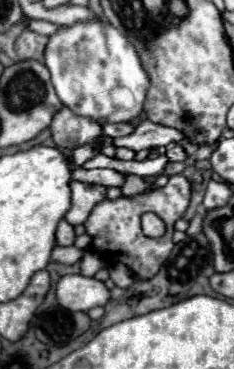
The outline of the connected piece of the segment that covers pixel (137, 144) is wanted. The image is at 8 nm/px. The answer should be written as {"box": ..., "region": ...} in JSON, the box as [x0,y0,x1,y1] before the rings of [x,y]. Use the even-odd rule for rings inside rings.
{"box":[112,120,182,152],"region":[[[142,120],[132,134],[128,136],[120,136],[114,138],[112,144],[116,148],[130,148],[134,152],[144,150],[144,148],[158,148],[158,146],[168,146],[170,142],[180,142],[182,140],[182,132],[168,128],[168,126],[160,126],[154,124],[150,120]]]}

